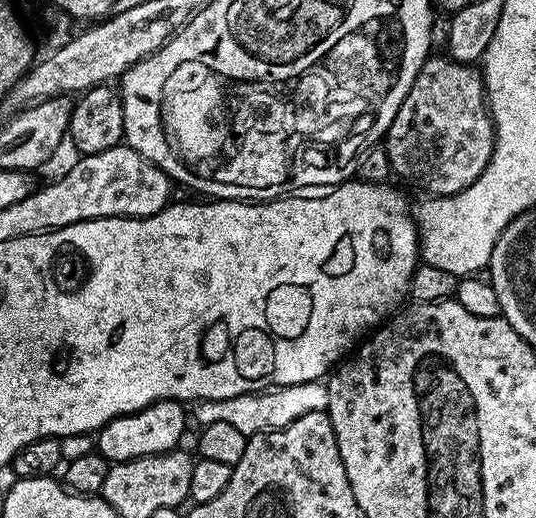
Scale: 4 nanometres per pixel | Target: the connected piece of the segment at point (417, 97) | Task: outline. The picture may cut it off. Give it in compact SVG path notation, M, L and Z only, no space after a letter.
M447 55L429 56L418 71L402 107L394 115L386 134L388 161L392 169L404 181L425 189L433 197L449 197L462 192L482 175L486 163L490 163L492 148L496 146L496 130L492 128L492 114L488 111L488 99L484 91L484 78L479 68L463 65Z

